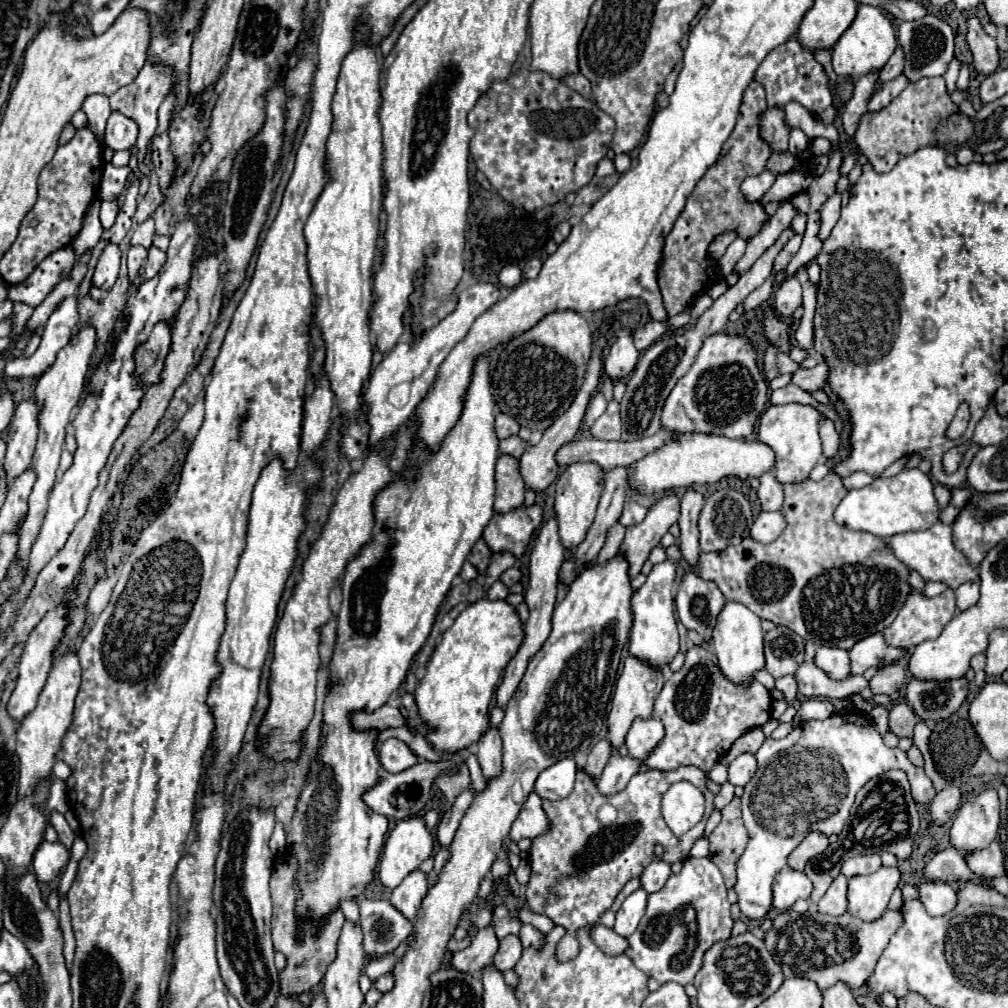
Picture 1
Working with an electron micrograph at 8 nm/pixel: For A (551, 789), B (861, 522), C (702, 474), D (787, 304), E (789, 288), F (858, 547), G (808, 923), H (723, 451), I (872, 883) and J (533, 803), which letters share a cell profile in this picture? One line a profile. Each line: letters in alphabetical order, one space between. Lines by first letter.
A
B
C H
D E
F
G
I
J

